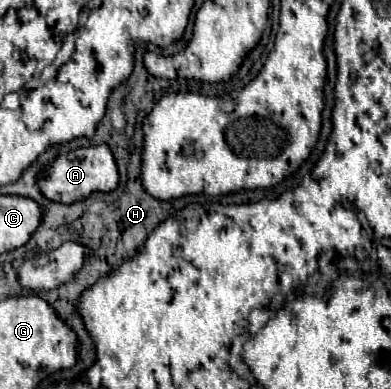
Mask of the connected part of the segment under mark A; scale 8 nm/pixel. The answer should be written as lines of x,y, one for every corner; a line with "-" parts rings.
106,143
102,145
94,145
94,147
86,147
86,149
74,149
68,151
64,155
58,155
52,165
46,171
46,177
42,177
38,181
42,193
58,203
64,205
72,205
76,201
88,199
92,193
108,193
112,189
116,189
120,177
118,177
118,167
114,161
114,155
110,151
110,147

